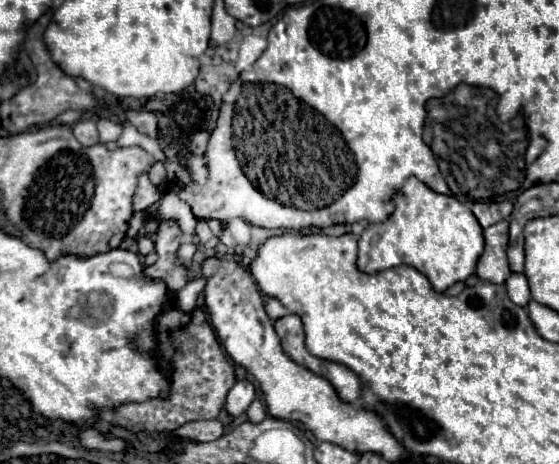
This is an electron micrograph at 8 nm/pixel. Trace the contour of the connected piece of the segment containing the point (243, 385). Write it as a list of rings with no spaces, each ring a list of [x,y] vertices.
[[[238,380],[230,392],[228,392],[228,398],[226,398],[226,410],[232,414],[232,416],[238,416],[242,412],[246,412],[246,408],[250,406],[250,402],[256,398],[256,388],[250,380]]]

